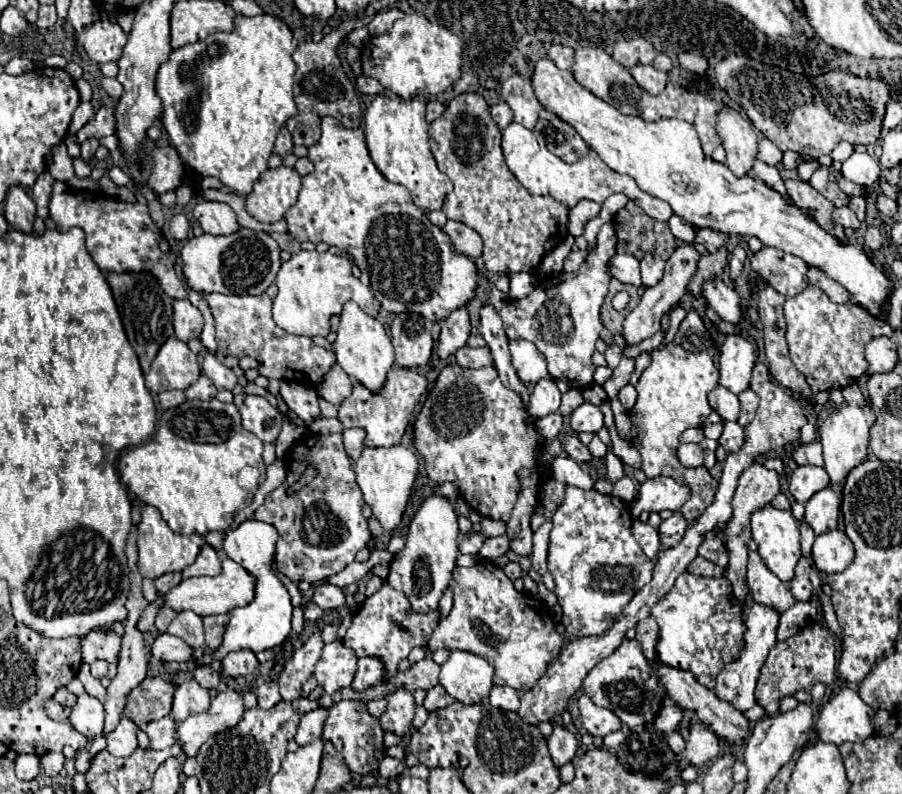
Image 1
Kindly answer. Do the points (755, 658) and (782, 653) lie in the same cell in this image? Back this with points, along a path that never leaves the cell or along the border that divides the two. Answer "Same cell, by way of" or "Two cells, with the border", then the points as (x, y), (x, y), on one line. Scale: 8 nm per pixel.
Two cells, with the border (757, 703), (754, 691), (756, 690), (761, 668), (765, 665), (765, 660), (767, 660), (771, 648), (774, 648), (778, 641)

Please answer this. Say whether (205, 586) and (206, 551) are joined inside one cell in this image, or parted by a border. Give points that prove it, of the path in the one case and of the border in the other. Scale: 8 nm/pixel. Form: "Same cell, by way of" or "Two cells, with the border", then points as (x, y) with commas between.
Two cells, with the border (182, 579), (201, 576), (219, 576), (222, 570), (221, 557)

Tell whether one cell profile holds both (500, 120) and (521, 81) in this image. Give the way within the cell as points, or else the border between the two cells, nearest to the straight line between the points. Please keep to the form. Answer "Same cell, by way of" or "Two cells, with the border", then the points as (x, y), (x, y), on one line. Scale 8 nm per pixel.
Two cells, with the border (500, 101), (506, 102), (509, 105), (509, 108), (511, 108), (511, 110), (513, 111), (513, 121)

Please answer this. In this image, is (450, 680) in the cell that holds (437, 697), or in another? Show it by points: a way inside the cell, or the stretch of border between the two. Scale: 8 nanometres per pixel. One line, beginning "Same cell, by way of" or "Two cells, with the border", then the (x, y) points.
Two cells, with the border (439, 685), (443, 686), (443, 688), (445, 688), (445, 690), (456, 701)

